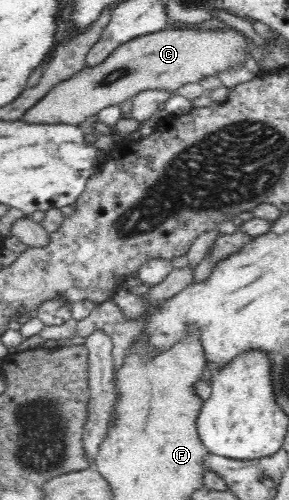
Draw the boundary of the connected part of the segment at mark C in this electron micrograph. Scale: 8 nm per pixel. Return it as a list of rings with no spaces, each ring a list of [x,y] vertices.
[[[167,27],[164,30],[154,31],[131,39],[131,41],[120,45],[106,61],[93,68],[85,67],[70,79],[55,85],[46,97],[43,97],[28,110],[23,121],[36,124],[64,123],[78,126],[87,123],[89,117],[97,115],[104,107],[121,104],[126,99],[133,98],[141,91],[146,91],[146,89],[176,91],[179,87],[189,83],[201,83],[205,77],[219,77],[221,73],[231,69],[244,68],[249,54],[252,54],[250,39],[231,27],[226,30],[171,29]]]

